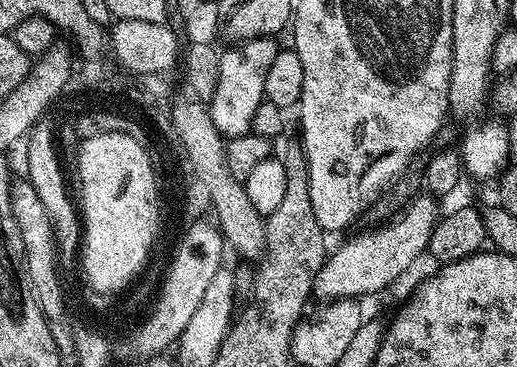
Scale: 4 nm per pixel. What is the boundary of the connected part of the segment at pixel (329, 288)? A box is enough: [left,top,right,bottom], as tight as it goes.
[314,198,441,300]

